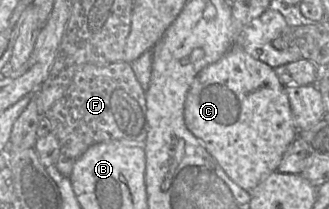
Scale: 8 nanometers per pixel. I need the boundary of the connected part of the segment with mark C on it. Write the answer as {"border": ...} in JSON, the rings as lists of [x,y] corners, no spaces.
{"border":[[[237,42],[232,45],[229,51],[220,60],[208,65],[197,74],[186,95],[184,121],[187,129],[204,145],[208,153],[217,161],[228,177],[238,186],[250,193],[264,178],[277,171],[285,152],[298,136],[298,130],[294,124],[285,86],[279,81],[275,70],[266,63],[261,62],[246,53]]]}

